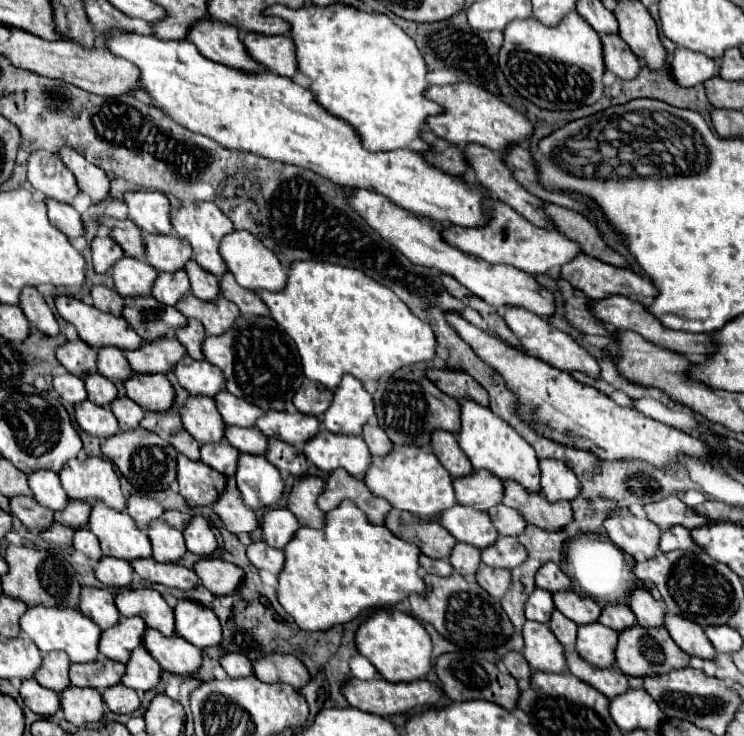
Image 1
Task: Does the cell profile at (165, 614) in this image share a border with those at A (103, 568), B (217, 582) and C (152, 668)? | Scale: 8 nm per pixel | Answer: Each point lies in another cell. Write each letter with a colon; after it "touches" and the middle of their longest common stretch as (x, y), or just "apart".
A: touches (121, 588)
B: apart
C: apart

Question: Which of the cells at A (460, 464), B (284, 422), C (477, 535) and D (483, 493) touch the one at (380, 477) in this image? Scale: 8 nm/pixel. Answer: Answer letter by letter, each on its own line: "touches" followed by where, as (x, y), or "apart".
A: touches (442, 464)
B: apart
C: touches (446, 509)
D: touches (454, 491)

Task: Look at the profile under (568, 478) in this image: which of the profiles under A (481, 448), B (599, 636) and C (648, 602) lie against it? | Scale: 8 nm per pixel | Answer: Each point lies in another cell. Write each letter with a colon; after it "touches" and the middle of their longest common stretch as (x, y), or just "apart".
A: touches (539, 475)
B: apart
C: apart

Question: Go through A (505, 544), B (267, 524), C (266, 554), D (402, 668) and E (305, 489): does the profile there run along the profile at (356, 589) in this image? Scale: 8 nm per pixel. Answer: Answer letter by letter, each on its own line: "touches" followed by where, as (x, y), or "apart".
A: apart
B: touches (291, 537)
C: touches (283, 562)
D: touches (377, 608)
E: touches (315, 527)

